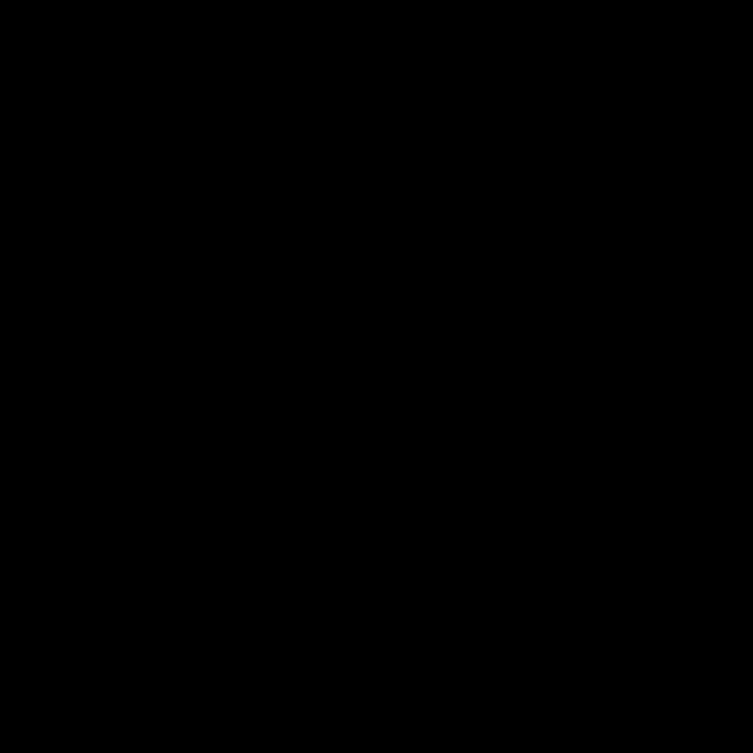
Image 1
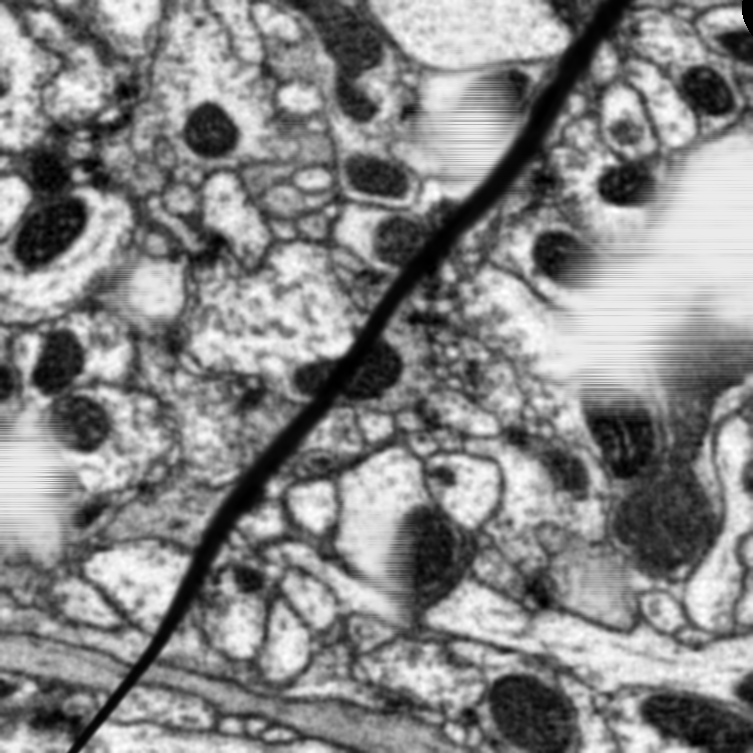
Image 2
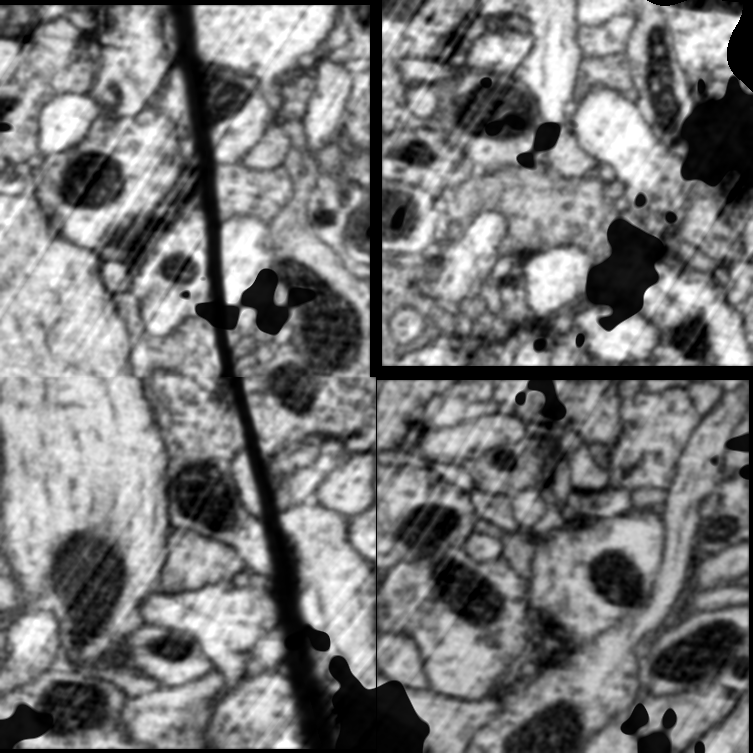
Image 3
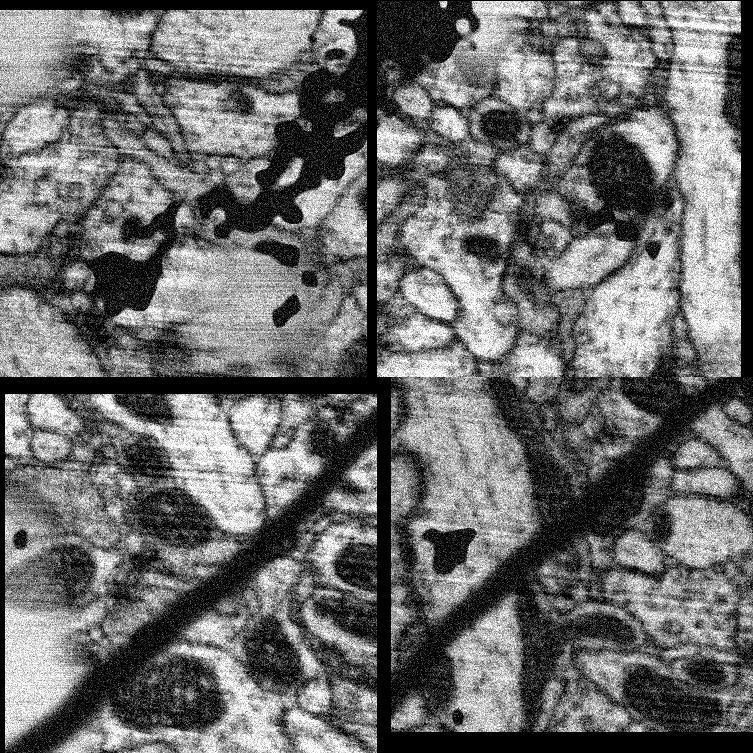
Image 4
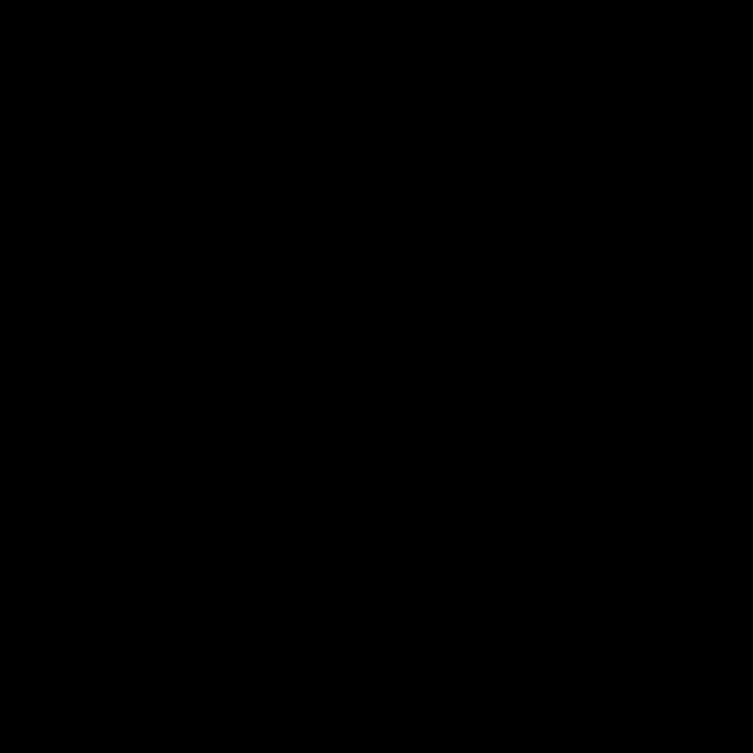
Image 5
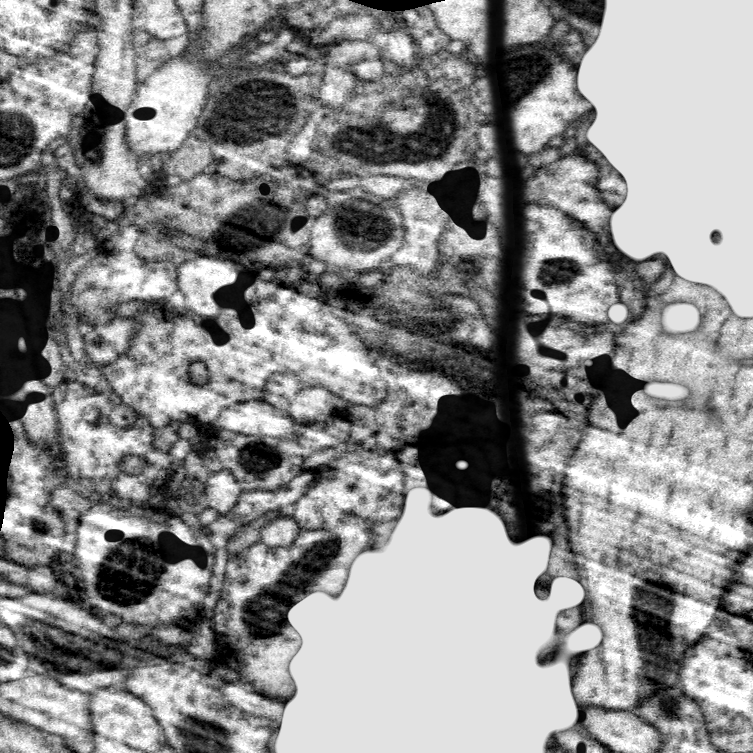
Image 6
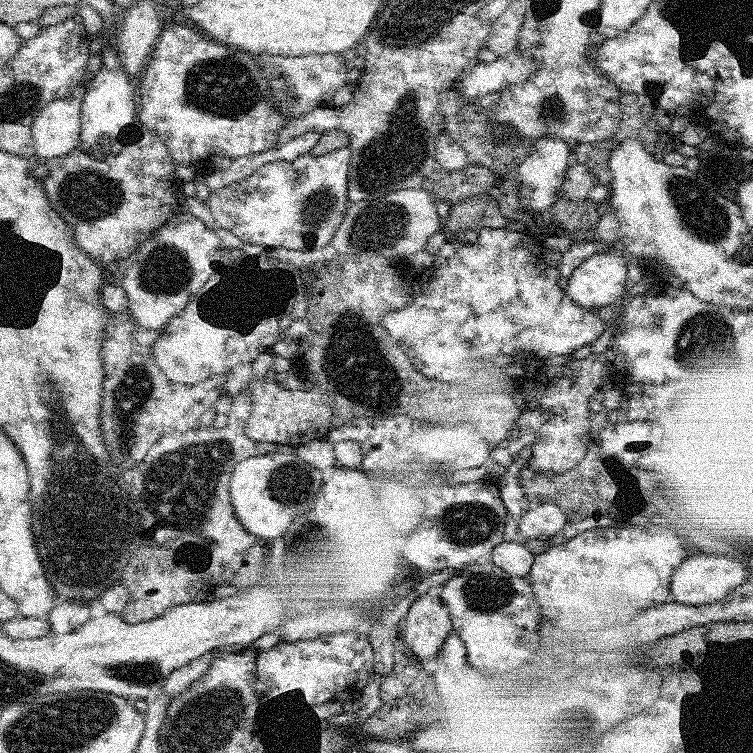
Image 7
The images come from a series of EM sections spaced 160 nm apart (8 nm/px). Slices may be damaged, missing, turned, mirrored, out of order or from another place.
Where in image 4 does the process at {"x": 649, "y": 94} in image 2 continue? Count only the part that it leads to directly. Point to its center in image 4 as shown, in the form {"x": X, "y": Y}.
{"x": 38, "y": 123}

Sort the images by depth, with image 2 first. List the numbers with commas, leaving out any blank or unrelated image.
2, 7, 3, 6, 4

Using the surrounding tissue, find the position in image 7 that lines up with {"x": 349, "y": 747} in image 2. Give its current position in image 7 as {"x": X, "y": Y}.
{"x": 394, "y": 752}

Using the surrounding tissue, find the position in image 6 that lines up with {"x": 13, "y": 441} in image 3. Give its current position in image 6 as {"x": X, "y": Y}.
{"x": 741, "y": 449}

